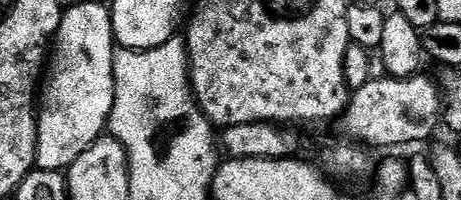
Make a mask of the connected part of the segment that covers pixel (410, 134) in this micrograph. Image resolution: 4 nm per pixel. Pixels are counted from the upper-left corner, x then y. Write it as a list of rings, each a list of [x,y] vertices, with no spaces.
[[[425,73],[406,79],[370,79],[349,96],[340,124],[346,130],[347,140],[357,141],[367,148],[402,147],[405,143],[424,142],[437,129],[438,123],[440,127],[443,106],[439,84],[435,80],[433,83]]]

